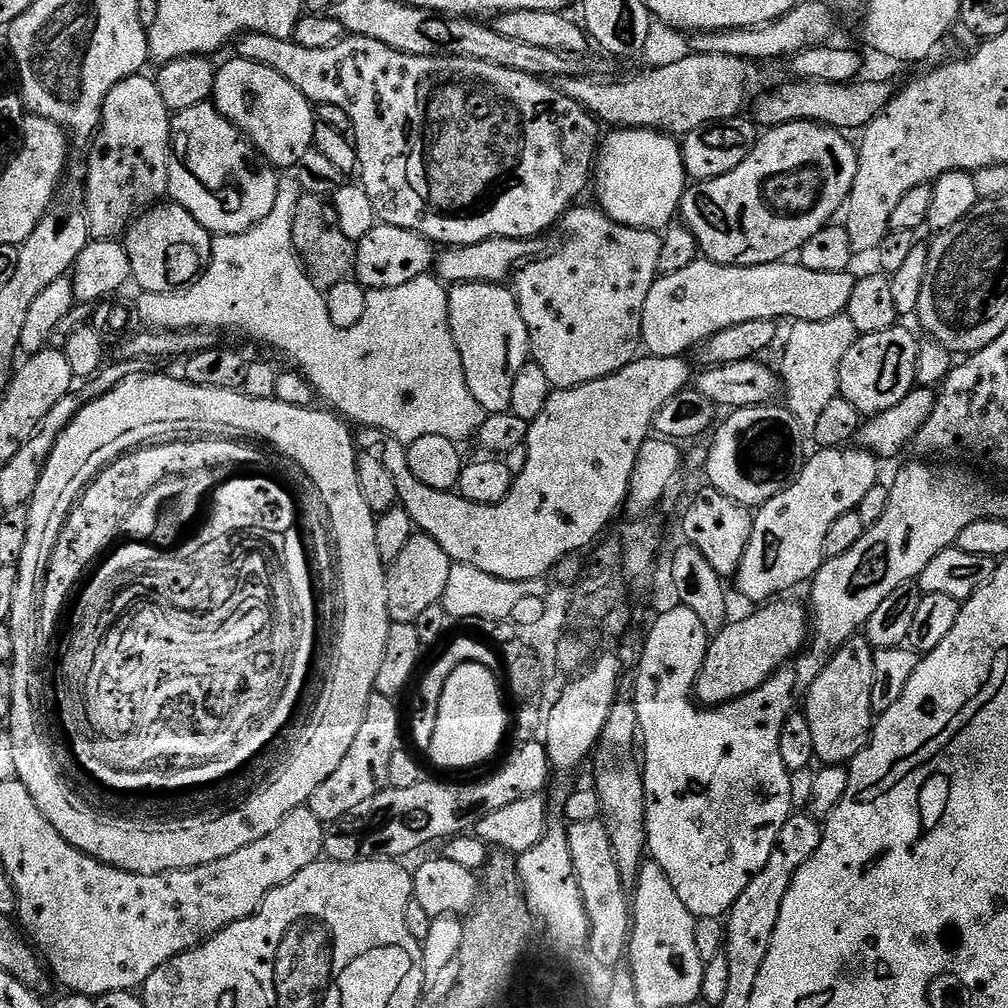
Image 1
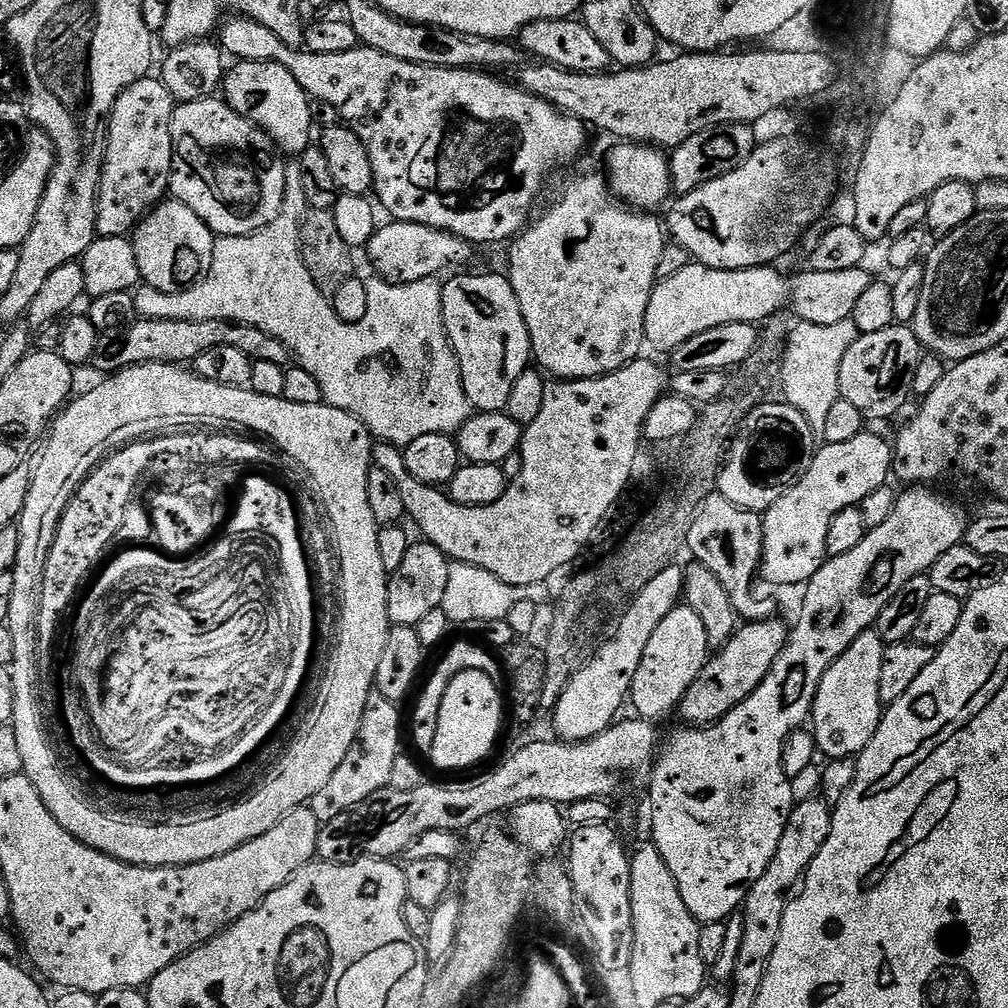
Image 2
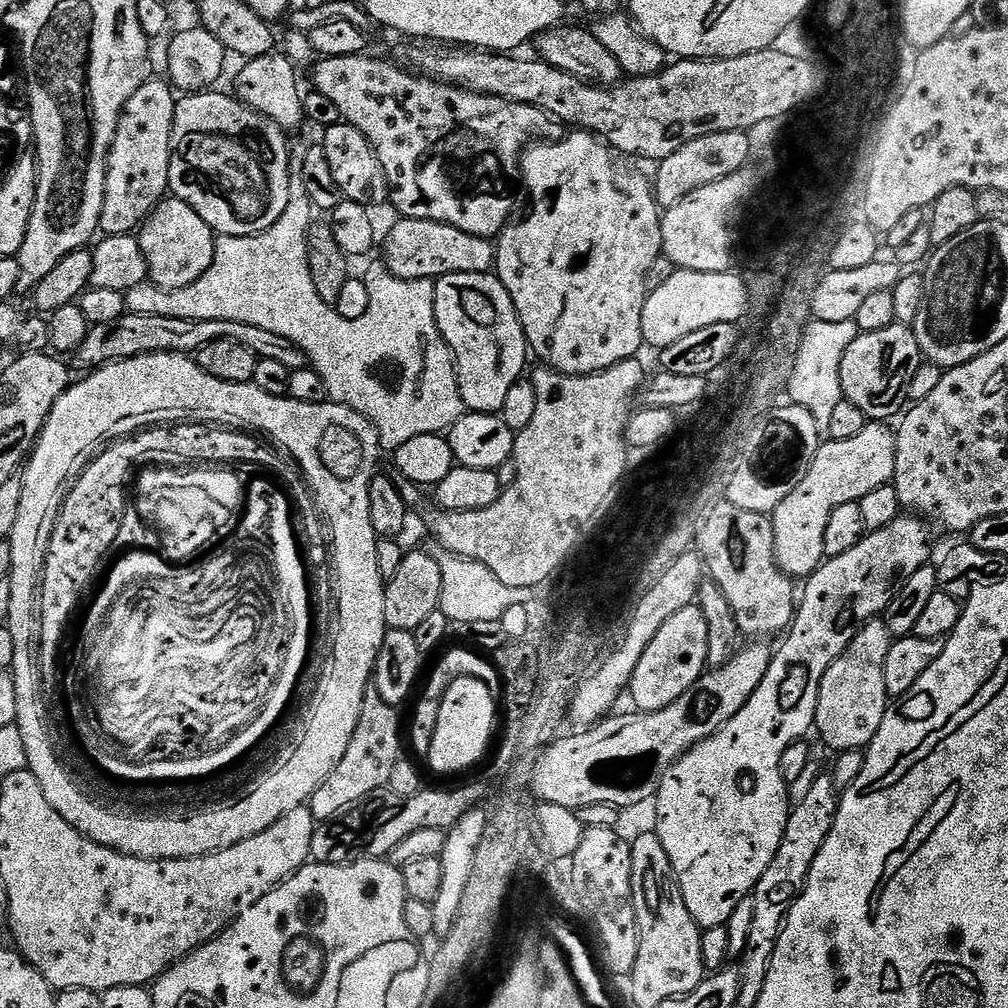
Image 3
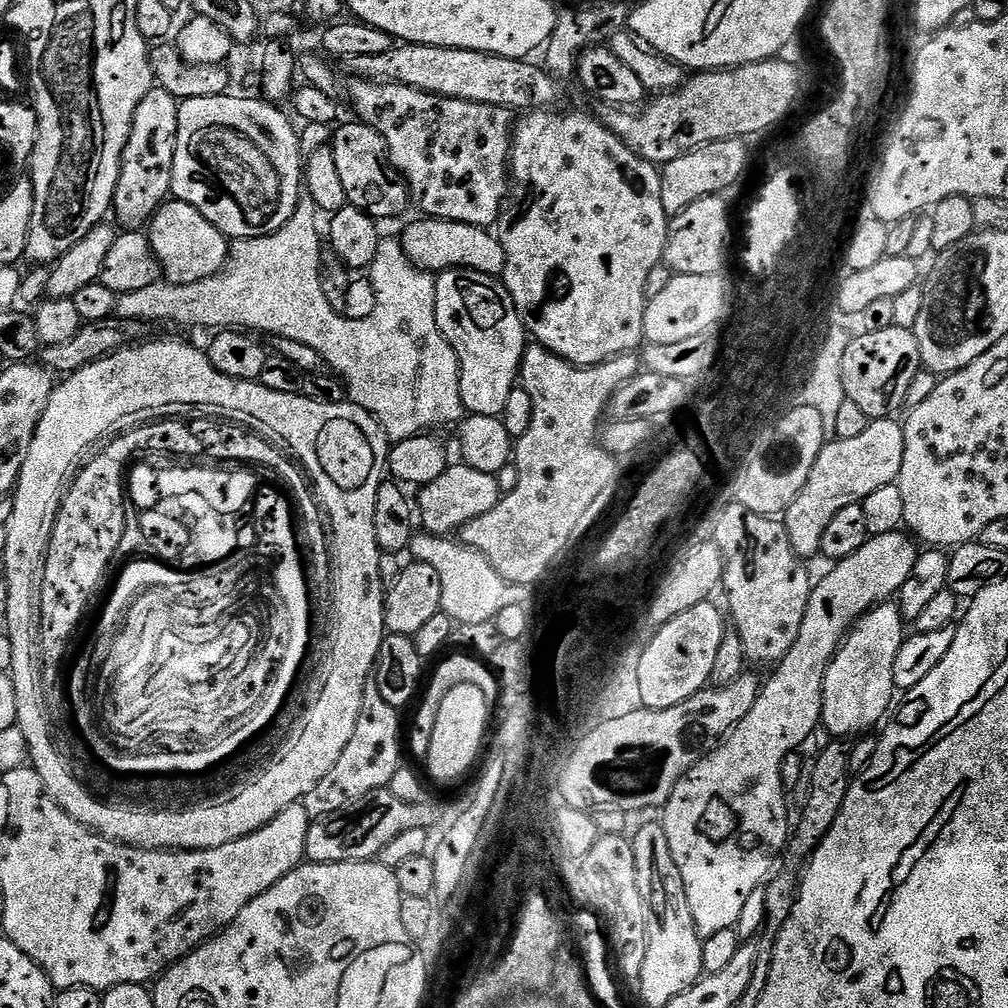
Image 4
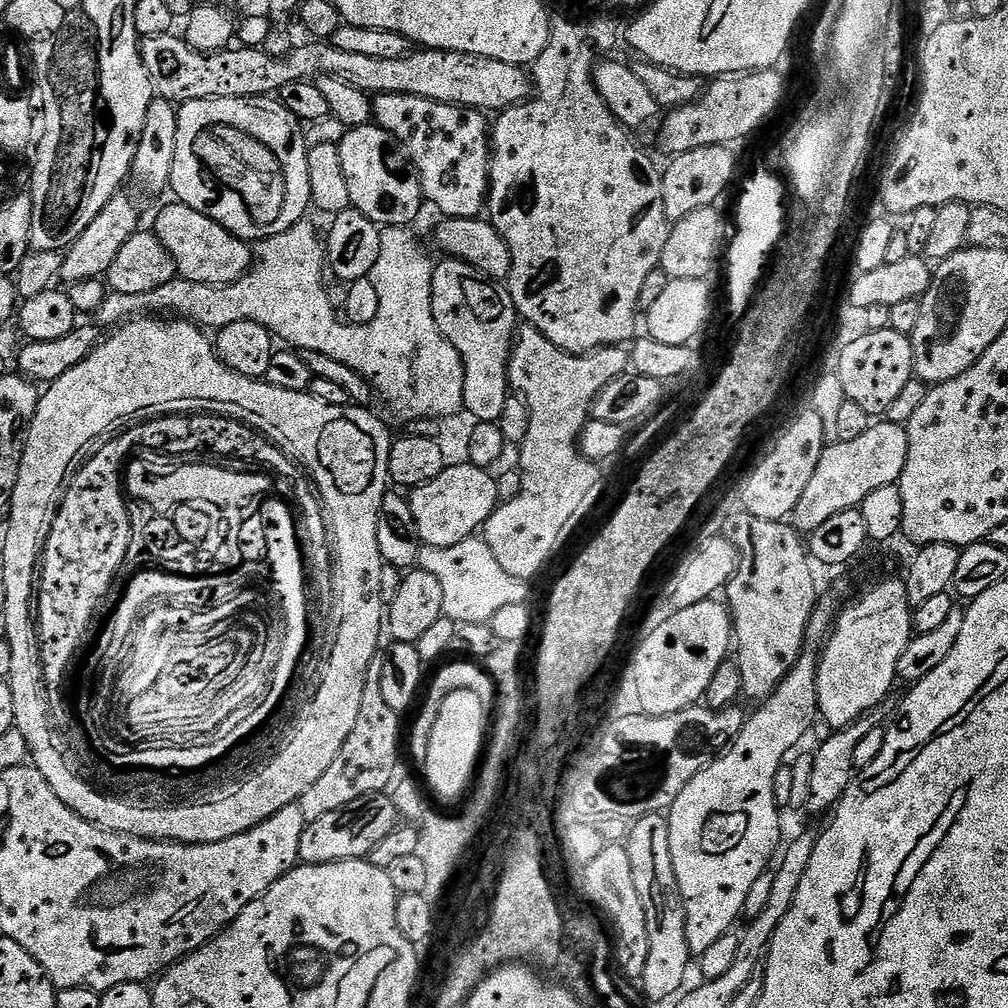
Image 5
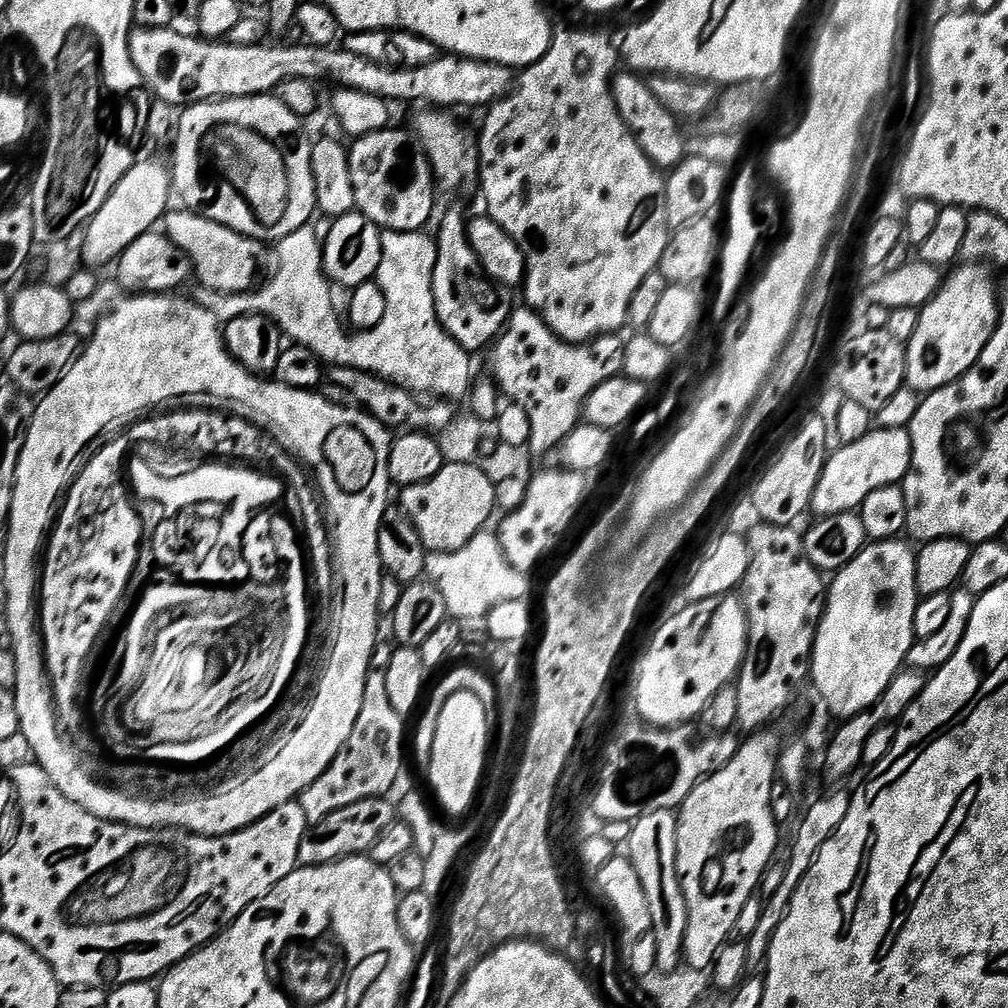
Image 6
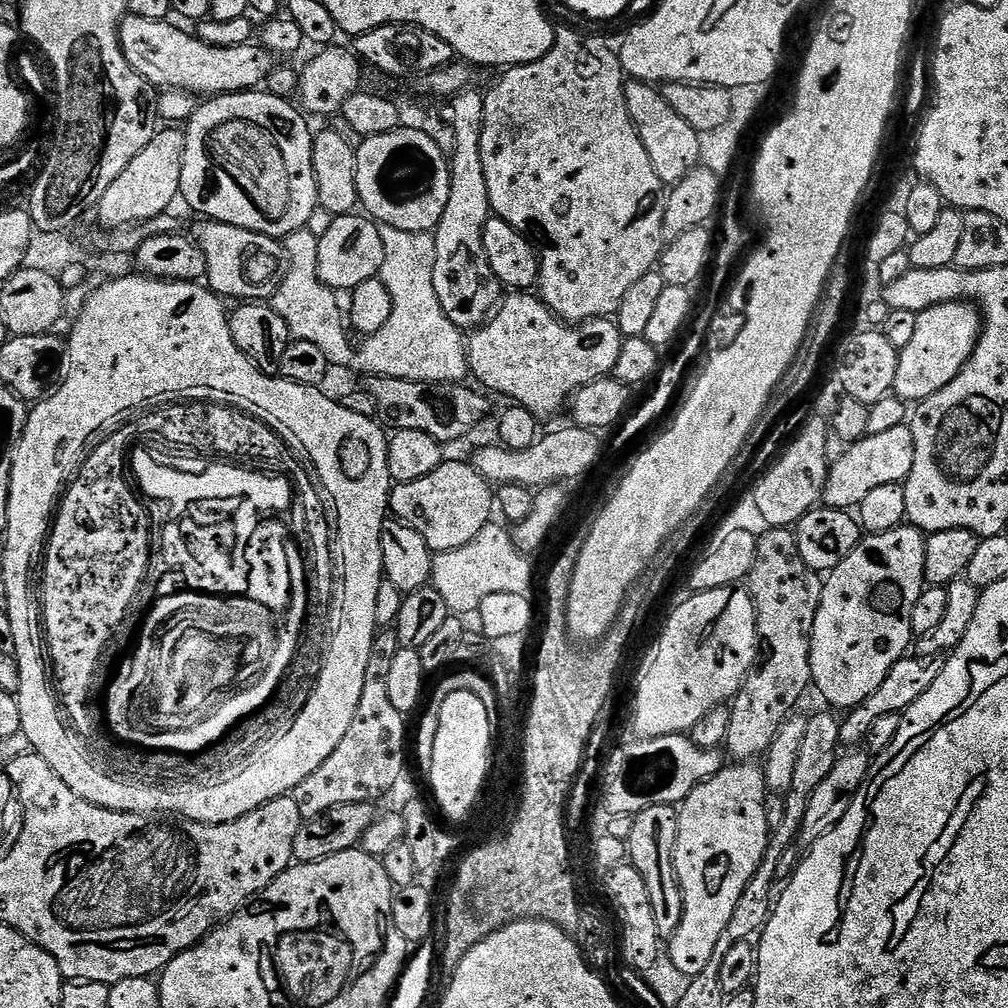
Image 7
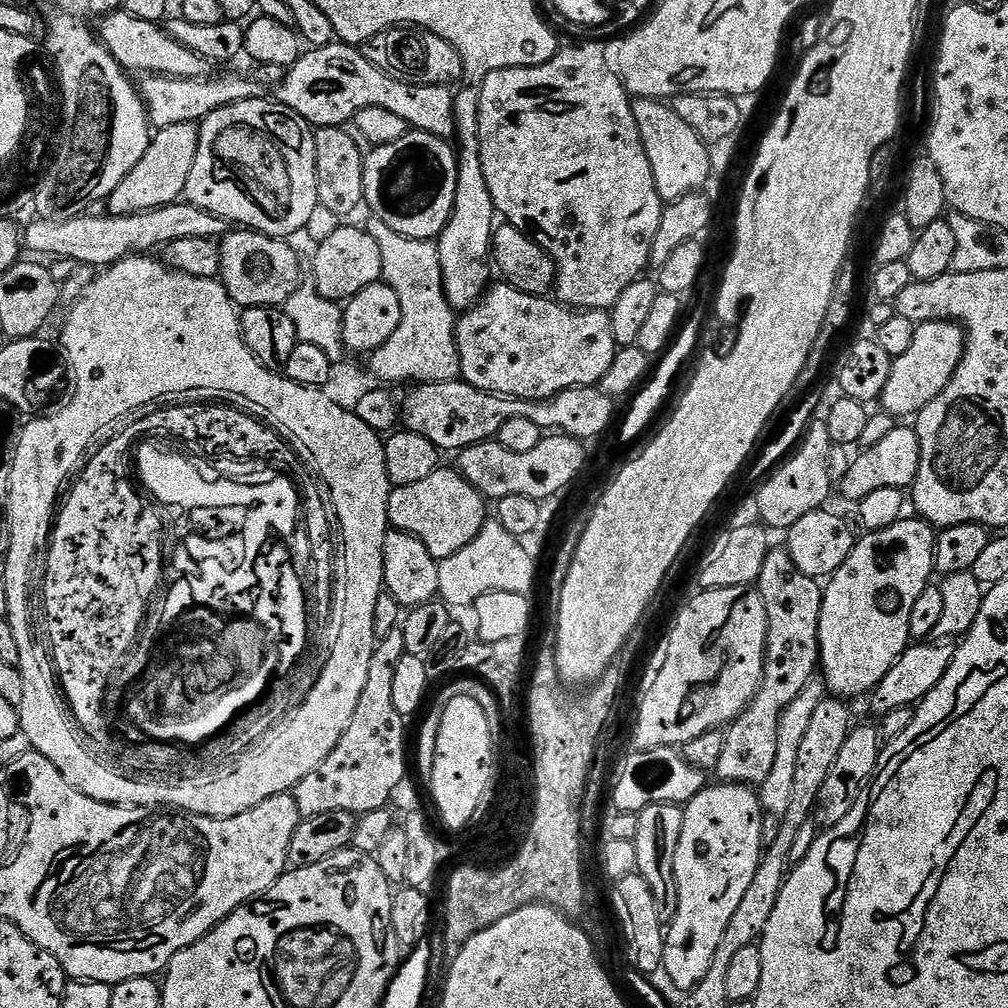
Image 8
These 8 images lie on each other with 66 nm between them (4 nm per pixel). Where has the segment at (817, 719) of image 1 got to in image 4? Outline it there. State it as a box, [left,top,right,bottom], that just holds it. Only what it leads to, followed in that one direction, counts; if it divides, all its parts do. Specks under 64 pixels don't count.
[820,602,906,738]

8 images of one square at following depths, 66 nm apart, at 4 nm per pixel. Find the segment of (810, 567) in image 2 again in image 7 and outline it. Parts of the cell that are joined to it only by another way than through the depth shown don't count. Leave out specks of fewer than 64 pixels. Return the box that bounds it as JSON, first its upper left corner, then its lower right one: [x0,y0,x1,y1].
[823,423,914,509]

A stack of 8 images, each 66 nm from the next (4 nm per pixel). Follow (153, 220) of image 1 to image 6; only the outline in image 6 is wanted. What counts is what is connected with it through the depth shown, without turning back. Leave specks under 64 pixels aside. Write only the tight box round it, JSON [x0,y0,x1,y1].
[162,210,265,292]

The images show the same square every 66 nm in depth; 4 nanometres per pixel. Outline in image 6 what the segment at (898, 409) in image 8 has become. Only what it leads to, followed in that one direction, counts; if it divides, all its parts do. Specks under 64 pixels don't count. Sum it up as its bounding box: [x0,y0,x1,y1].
[906,262,1000,394]

